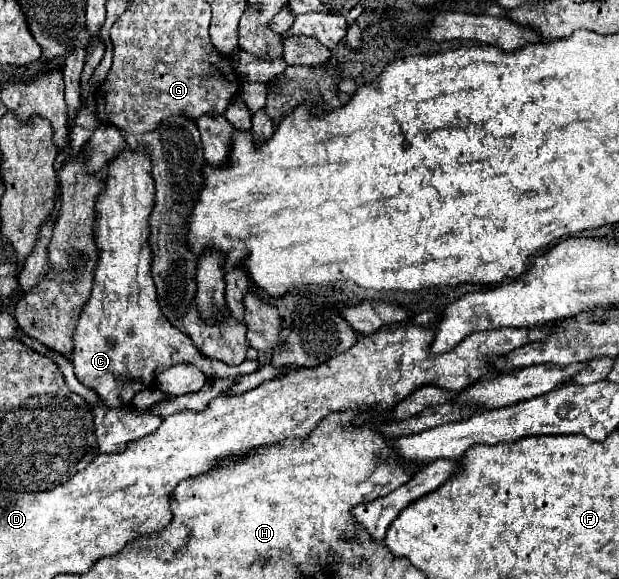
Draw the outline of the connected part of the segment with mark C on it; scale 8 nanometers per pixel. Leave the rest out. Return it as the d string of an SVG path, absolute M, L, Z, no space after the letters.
M126 150L118 158L110 162L108 178L106 178L106 190L98 196L96 210L96 246L98 246L98 266L94 270L94 288L88 304L84 306L80 314L80 322L74 332L74 350L72 350L72 364L76 378L96 390L100 398L104 400L106 408L94 408L94 426L96 426L96 440L100 452L122 452L130 440L144 438L152 432L156 432L162 424L162 418L156 414L144 414L132 408L130 400L136 392L146 390L152 386L154 376L158 370L170 368L174 364L194 364L198 370L202 370L208 378L236 378L242 374L252 374L260 368L258 360L244 360L238 366L226 366L220 360L212 360L202 356L188 334L172 326L160 312L158 298L156 298L156 286L150 276L150 260L152 252L148 246L148 216L154 206L154 180L150 176L150 160L146 152L134 152Z

